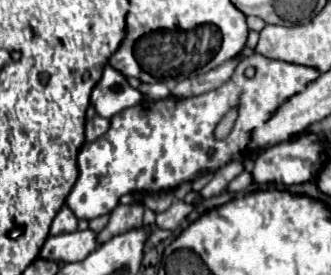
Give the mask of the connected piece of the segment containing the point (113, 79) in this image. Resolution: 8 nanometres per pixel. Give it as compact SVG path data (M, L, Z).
M110 65L104 69L102 79L92 91L92 105L96 107L96 113L104 115L106 119L128 107L134 107L140 101L142 93L138 89L132 89L128 85L128 79Z

